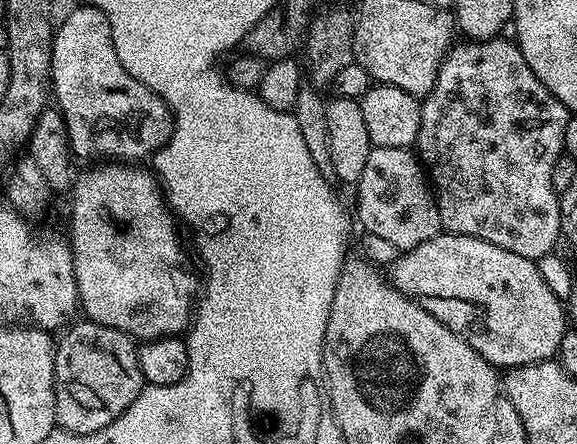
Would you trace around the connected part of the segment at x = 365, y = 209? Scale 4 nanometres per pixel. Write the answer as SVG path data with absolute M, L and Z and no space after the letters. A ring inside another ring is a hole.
M372 147L357 190L359 219L364 227L362 230L389 241L389 245L393 245L399 252L413 249L440 234L439 205L429 176L414 150L405 147Z

